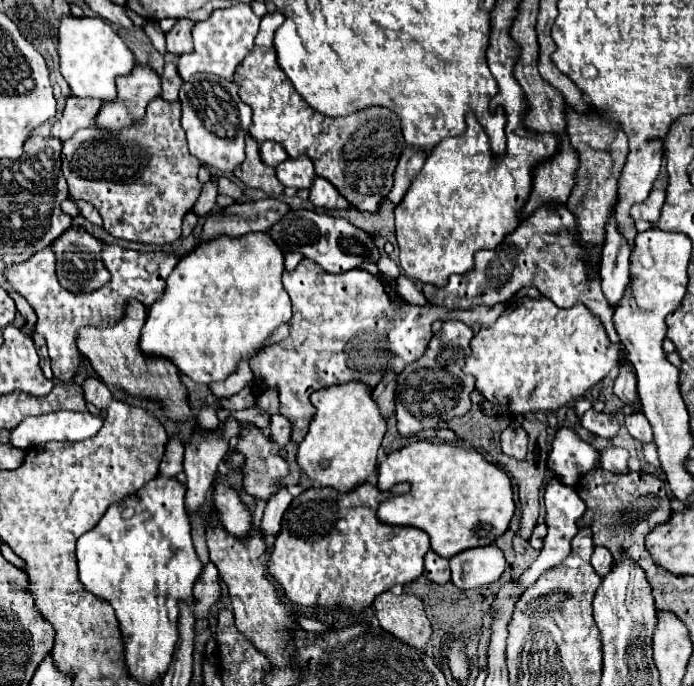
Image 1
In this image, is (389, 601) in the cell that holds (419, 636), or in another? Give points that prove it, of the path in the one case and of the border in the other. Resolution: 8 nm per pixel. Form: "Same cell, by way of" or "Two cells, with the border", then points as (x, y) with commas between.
Same cell, by way of (404, 617)

